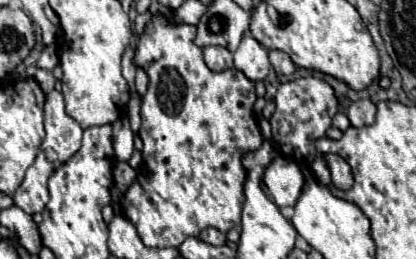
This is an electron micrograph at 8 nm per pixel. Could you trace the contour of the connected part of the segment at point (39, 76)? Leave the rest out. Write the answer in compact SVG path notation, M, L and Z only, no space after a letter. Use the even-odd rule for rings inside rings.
M36 68L36 82L42 86L42 90L44 92L50 92L52 88L54 88L54 84L56 84L56 80L54 80L54 76L52 76L52 72L50 70L42 70L42 68Z

